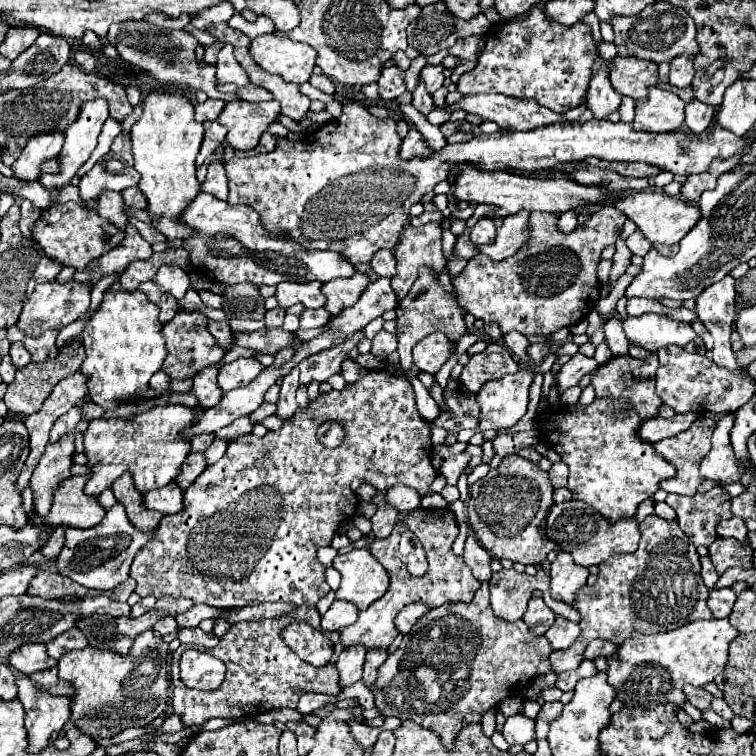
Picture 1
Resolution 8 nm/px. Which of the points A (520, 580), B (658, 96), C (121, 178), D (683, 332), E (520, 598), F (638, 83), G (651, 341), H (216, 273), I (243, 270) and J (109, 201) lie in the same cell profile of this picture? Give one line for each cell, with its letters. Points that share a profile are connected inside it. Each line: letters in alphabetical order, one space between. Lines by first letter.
A E
B
C
D G
F
H I
J

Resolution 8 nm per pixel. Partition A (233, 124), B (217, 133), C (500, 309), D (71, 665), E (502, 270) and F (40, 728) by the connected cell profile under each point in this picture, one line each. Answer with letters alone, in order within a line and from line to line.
A
B
C E
D
F

